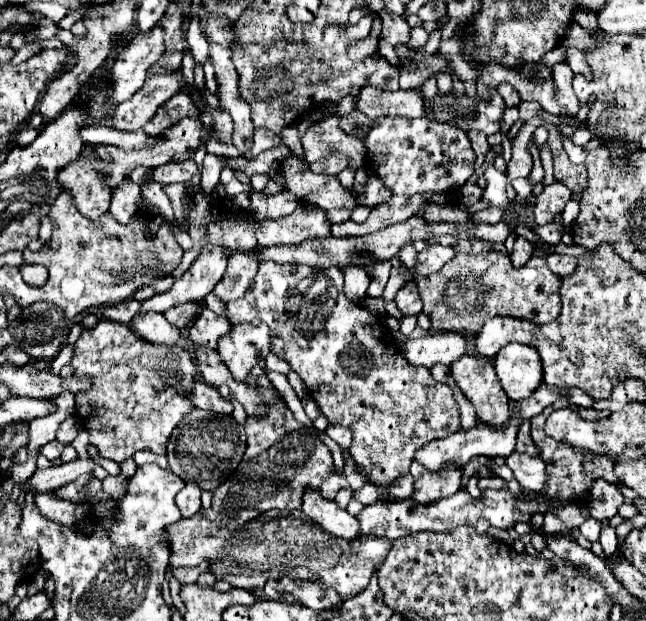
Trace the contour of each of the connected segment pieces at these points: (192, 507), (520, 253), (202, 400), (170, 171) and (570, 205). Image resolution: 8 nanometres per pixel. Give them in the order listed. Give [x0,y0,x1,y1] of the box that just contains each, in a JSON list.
[[176,482,202,518],[510,236,534,268],[186,380,232,414],[152,158,198,184],[562,200,580,227]]

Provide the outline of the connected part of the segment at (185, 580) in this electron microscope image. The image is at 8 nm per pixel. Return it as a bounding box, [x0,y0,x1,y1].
[172,568,198,584]

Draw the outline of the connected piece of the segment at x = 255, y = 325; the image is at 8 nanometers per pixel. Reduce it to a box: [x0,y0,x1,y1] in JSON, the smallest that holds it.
[216,320,270,382]

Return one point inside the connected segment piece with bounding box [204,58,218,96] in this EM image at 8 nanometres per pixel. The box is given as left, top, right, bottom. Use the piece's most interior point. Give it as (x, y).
(209, 74)

